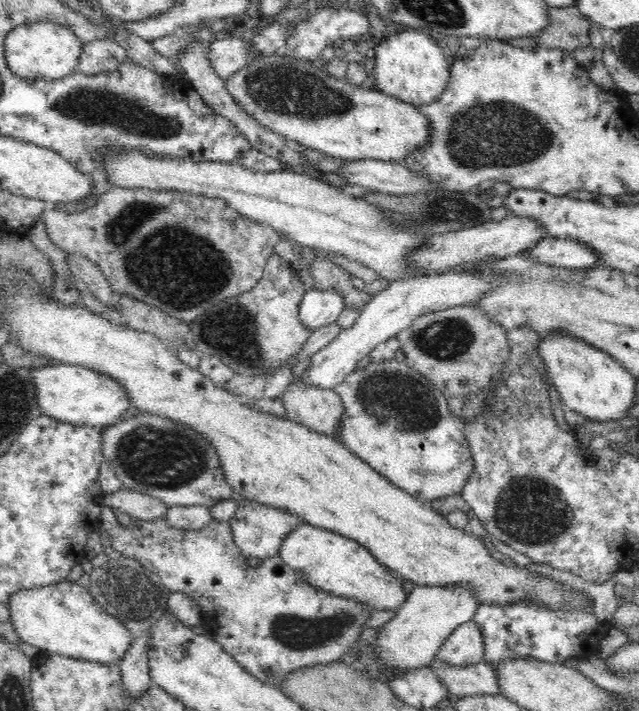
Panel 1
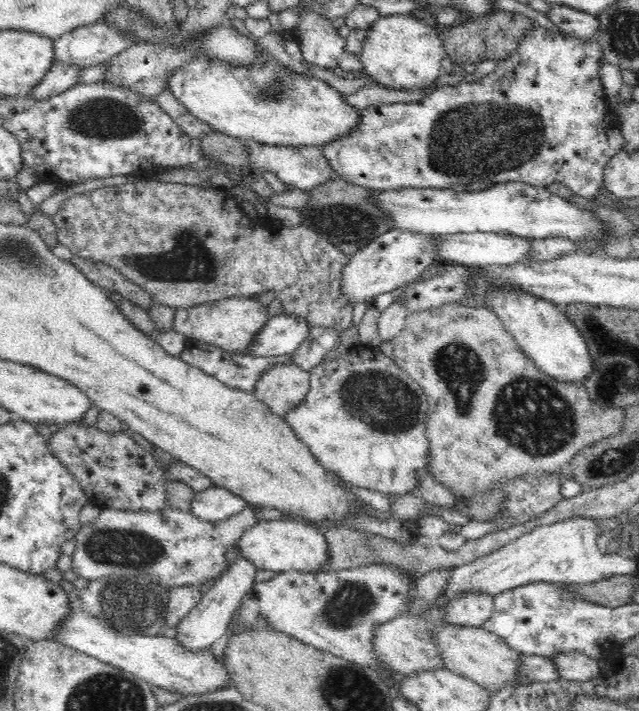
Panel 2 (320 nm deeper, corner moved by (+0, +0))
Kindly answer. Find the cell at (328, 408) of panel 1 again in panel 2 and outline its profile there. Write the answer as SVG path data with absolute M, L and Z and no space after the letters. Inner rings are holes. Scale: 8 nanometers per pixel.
M292 362L272 365L258 380L252 394L280 416L300 406L310 390L310 372Z

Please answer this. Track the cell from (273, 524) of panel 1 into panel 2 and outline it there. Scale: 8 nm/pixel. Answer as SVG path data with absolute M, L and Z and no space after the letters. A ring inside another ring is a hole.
M239 555L212 587L206 587L198 604L170 632L172 637L186 648L186 651L208 649L216 641L225 638L230 633L228 626L232 616L240 608L244 595L250 593L254 586L256 571L257 568L245 556Z

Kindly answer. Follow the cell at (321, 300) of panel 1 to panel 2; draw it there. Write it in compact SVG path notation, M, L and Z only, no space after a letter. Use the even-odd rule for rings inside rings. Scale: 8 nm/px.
M285 313L271 316L257 332L245 354L250 356L292 354L310 331L309 322L301 316Z

